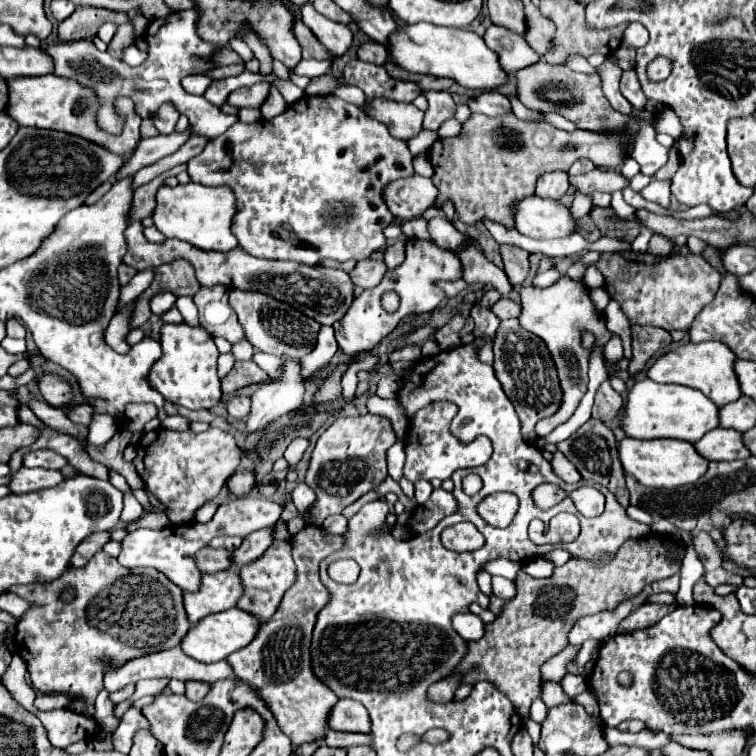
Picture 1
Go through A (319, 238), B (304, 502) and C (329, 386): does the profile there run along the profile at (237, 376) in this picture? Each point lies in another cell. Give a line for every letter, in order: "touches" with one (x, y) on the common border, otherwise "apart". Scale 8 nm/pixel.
A: apart
B: apart
C: apart

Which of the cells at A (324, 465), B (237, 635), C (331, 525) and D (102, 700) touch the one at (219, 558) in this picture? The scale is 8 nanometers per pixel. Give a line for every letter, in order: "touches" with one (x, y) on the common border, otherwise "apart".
A: apart
B: apart
C: apart
D: apart

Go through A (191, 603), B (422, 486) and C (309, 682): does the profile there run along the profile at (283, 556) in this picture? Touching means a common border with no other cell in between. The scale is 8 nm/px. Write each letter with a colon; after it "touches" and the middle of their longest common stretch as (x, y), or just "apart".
A: touches (241, 584)
B: apart
C: touches (289, 587)

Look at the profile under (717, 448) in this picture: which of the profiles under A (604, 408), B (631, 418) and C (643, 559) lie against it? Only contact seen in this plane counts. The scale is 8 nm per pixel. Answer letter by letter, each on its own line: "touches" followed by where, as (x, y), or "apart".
A: apart
B: touches (704, 435)
C: apart

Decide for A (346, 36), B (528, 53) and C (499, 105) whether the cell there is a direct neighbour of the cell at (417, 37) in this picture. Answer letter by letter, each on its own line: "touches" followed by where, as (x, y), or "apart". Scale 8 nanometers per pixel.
A: apart
B: touches (505, 70)
C: touches (487, 89)

